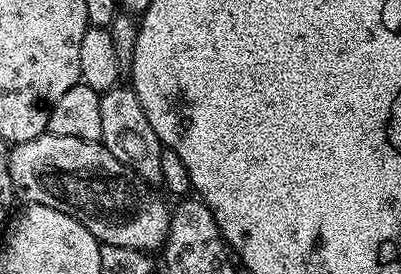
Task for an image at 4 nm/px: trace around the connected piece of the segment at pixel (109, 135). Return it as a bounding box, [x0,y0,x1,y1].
[99,87,165,187]

